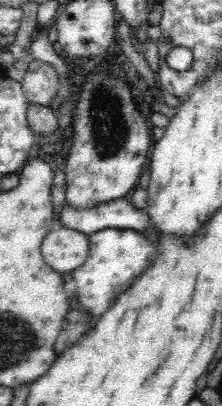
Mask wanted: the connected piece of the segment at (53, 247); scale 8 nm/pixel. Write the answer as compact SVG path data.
M64 226L53 227L41 245L41 254L45 264L61 274L72 273L85 264L88 250L88 236Z

